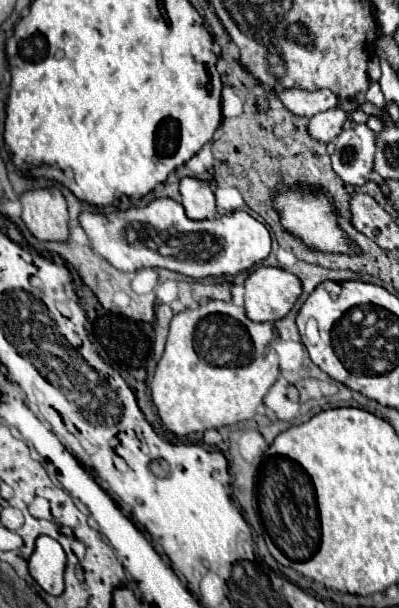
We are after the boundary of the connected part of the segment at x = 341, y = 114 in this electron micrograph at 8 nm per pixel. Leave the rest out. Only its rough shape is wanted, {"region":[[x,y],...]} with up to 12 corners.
{"region":[[343,108],[319,112],[309,122],[309,134],[333,142],[349,112]]}

